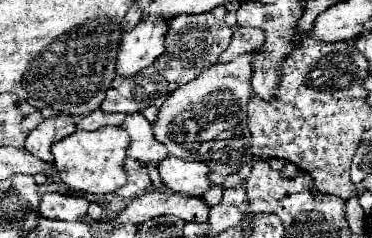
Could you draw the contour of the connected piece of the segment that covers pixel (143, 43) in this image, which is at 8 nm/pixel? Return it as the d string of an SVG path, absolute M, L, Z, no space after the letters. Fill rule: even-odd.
M147 18L147 22L139 22L131 32L127 32L117 50L115 74L131 76L151 66L153 60L163 54L165 32L167 22L159 22L159 18Z

